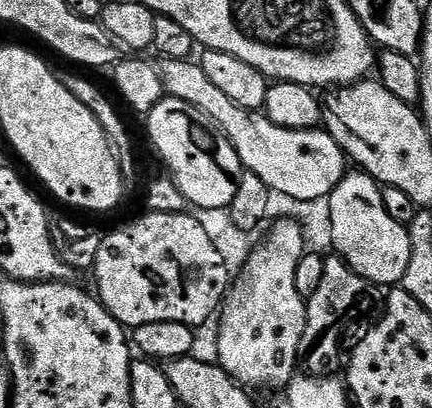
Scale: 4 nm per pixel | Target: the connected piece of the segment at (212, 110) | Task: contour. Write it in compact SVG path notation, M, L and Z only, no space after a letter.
M164 59L160 63L161 79L165 93L199 108L212 118L217 129L231 140L235 152L239 152L242 167L248 173L259 176L274 195L294 198L297 202L317 202L328 199L329 194L347 173L347 159L341 145L323 128L292 130L273 123L264 112L244 110L203 72L193 60Z

